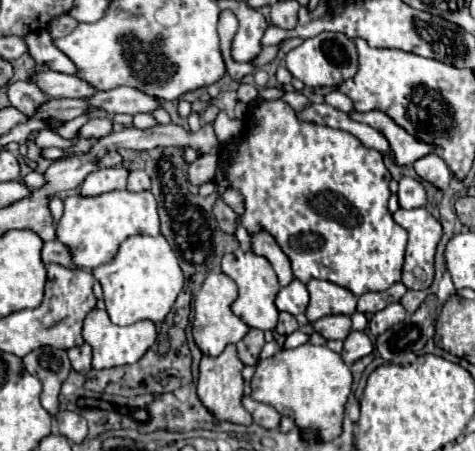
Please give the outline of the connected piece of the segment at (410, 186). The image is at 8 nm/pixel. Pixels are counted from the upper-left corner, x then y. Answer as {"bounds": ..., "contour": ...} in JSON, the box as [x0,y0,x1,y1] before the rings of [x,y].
{"bounds":[398,178,426,210],"contour":[[[402,178],[398,188],[398,202],[400,202],[400,208],[408,208],[408,210],[426,206],[426,190],[418,180]]]}

